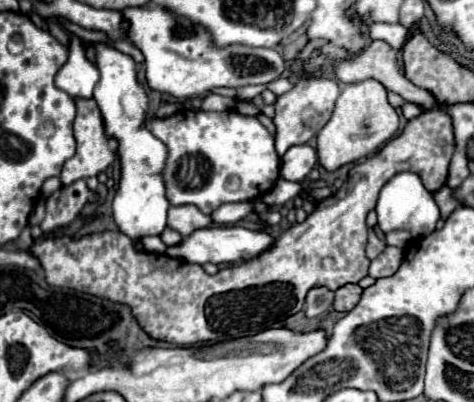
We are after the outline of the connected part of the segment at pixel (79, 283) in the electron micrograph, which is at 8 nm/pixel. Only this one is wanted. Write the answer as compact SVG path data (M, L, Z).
M438 109L424 111L420 117L410 119L402 135L386 143L378 151L378 155L372 155L362 163L356 163L350 169L344 185L332 197L322 199L316 205L316 209L306 217L306 221L296 223L294 227L284 231L270 251L262 253L252 261L232 265L228 269L220 269L214 277L206 275L200 265L172 259L168 255L136 251L130 241L124 241L128 237L120 231L94 233L94 235L82 237L80 241L74 241L66 235L36 239L32 253L40 259L48 285L70 287L76 291L84 291L88 295L106 297L110 301L130 305L134 315L138 317L140 327L154 339L162 339L176 345L194 345L194 343L206 343L206 341L226 341L238 335L240 337L254 335L268 327L282 325L290 313L300 313L304 309L306 293L312 287L322 285L322 287L328 287L330 291L336 291L348 283L358 283L360 279L364 279L370 267L370 259L364 255L364 247L368 241L366 215L376 207L376 199L382 185L386 185L390 177L402 171L410 171L410 173L418 173L426 189L434 193L446 185L452 151L454 151L452 119Z

